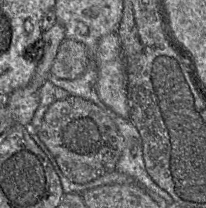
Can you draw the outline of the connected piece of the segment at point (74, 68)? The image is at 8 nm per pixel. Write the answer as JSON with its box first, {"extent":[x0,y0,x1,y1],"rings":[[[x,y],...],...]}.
{"extent":[51,38,88,79],"rings":[[[66,38],[59,47],[51,75],[59,79],[77,79],[86,71],[88,62],[87,47],[81,42]]]}

